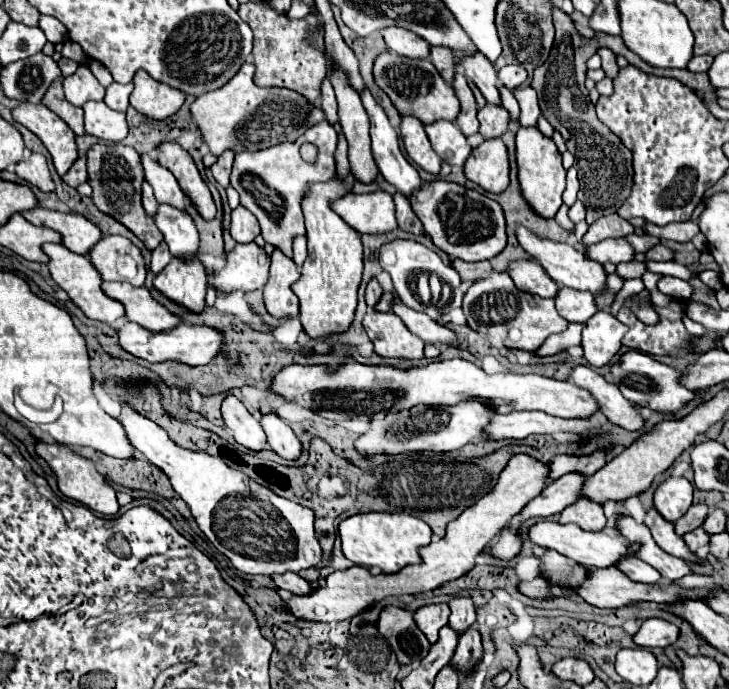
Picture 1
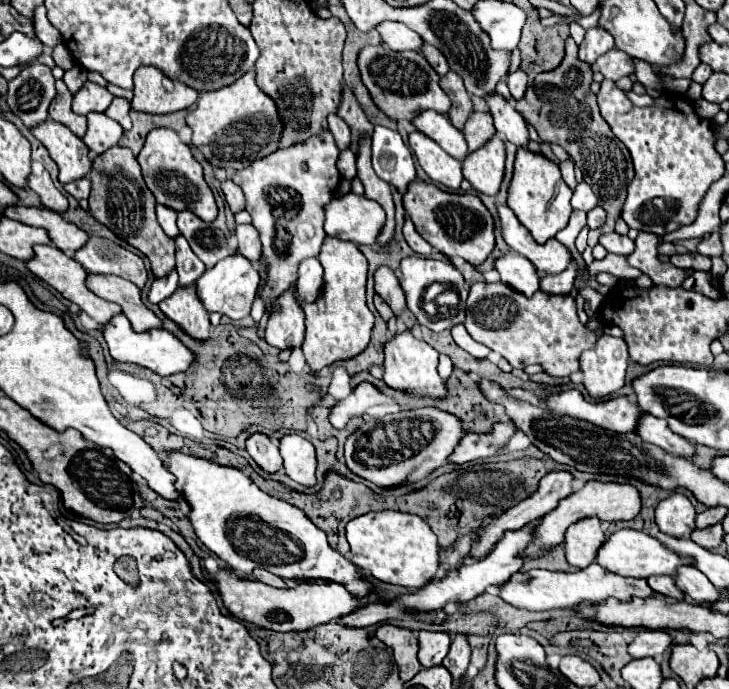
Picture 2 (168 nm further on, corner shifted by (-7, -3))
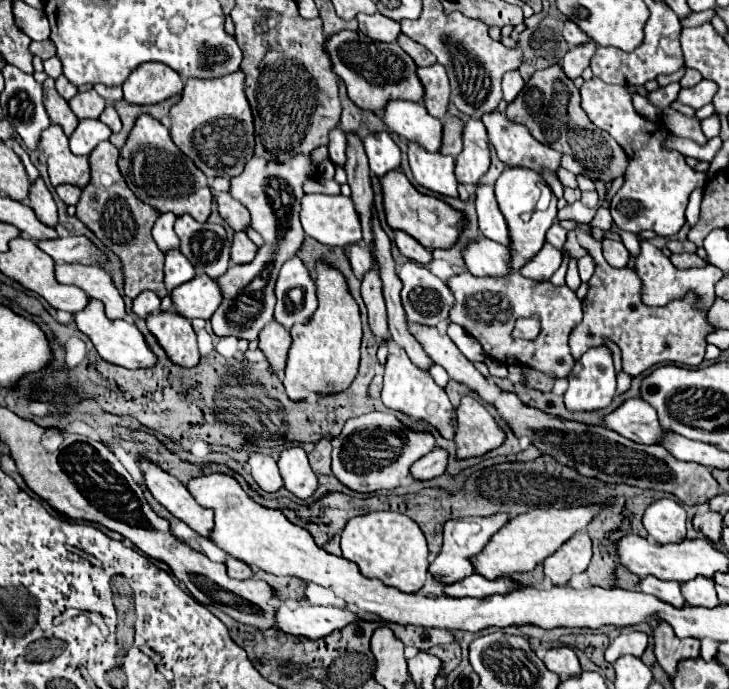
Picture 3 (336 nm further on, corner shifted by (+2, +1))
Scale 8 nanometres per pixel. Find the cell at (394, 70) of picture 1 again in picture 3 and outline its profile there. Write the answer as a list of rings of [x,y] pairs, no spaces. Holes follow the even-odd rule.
[[[337,32],[327,40],[327,52],[333,60],[335,74],[345,82],[349,98],[363,110],[379,112],[391,100],[413,100],[423,102],[423,86],[419,84],[417,64],[399,48],[397,42],[383,44],[375,42],[367,36],[359,36],[359,32]]]

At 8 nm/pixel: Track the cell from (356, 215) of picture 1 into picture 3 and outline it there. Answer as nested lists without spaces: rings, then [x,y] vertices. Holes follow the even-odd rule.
[[[307,194],[301,204],[303,204],[301,224],[303,224],[303,230],[307,236],[311,236],[327,246],[347,246],[347,244],[355,244],[361,240],[359,212],[355,212],[355,204],[349,196],[343,196],[343,194],[337,194],[337,196]]]

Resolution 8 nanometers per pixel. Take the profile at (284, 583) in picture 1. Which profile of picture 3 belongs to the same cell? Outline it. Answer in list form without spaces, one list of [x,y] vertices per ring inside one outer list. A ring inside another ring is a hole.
[[[227,556],[225,566],[227,566],[227,574],[229,574],[231,578],[235,578],[235,580],[249,580],[249,578],[255,576],[253,570],[251,570],[245,562],[239,562],[239,560],[231,558],[231,556]]]

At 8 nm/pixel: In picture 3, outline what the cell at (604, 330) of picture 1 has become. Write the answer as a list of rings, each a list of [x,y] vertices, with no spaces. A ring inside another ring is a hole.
[[[607,346],[589,348],[569,374],[565,406],[569,410],[599,410],[611,404],[617,390],[615,366]]]

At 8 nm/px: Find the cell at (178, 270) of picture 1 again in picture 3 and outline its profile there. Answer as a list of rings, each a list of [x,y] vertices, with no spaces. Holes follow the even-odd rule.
[[[173,308],[167,312],[151,312],[151,316],[147,316],[147,328],[155,334],[175,364],[191,368],[199,362],[197,338],[191,328],[191,320],[179,316],[179,312]]]

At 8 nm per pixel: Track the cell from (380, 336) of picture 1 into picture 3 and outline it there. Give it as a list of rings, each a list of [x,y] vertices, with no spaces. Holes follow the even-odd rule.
[[[401,350],[397,356],[389,356],[387,364],[385,364],[385,374],[383,374],[383,394],[381,400],[387,408],[391,410],[401,410],[405,414],[409,414],[415,420],[427,420],[429,424],[433,424],[445,438],[453,438],[455,434],[455,426],[453,426],[453,406],[449,396],[445,394],[443,388],[439,388],[429,372],[423,372],[421,368],[415,368],[415,364],[411,364],[411,360],[405,356],[405,352]]]

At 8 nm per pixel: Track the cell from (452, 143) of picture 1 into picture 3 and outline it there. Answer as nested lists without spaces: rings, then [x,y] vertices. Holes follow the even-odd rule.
[[[393,100],[385,108],[383,122],[389,126],[391,132],[419,142],[429,152],[439,152],[443,144],[443,124],[441,120],[427,114],[421,102],[407,102],[407,100]]]

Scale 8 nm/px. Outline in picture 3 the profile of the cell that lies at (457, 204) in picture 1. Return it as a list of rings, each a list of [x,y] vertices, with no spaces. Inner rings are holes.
[[[401,170],[387,172],[387,176],[381,178],[381,186],[383,186],[383,206],[385,206],[387,224],[393,230],[407,232],[425,248],[433,248],[433,250],[435,248],[453,248],[459,236],[463,234],[463,230],[467,228],[463,212],[455,210],[453,206],[449,206],[445,200],[437,196],[419,192]]]

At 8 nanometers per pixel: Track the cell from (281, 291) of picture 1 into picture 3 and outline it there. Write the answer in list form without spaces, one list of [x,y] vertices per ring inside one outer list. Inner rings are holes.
[[[273,320],[259,334],[259,348],[265,352],[271,368],[275,372],[281,372],[285,368],[287,352],[291,348],[291,334],[289,334],[289,330],[283,328],[283,324],[279,324],[277,320]]]

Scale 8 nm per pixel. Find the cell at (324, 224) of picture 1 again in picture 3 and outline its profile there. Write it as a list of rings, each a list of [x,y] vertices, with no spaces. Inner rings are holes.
[[[317,260],[317,298],[319,306],[307,324],[295,324],[291,328],[293,346],[289,350],[285,368],[285,390],[291,400],[303,400],[309,392],[331,394],[345,390],[357,374],[359,366],[359,346],[363,338],[361,312],[353,300],[347,278],[325,260]]]

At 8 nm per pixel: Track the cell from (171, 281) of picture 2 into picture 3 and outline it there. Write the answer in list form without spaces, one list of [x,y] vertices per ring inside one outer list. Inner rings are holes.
[[[141,292],[135,300],[133,300],[133,312],[141,318],[145,318],[149,312],[157,310],[161,306],[161,298],[155,296],[155,292]]]

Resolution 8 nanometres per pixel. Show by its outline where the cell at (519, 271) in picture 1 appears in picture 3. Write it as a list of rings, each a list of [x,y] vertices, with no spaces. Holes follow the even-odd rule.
[[[479,238],[463,250],[465,264],[475,276],[509,276],[511,270],[511,250],[499,242]]]

